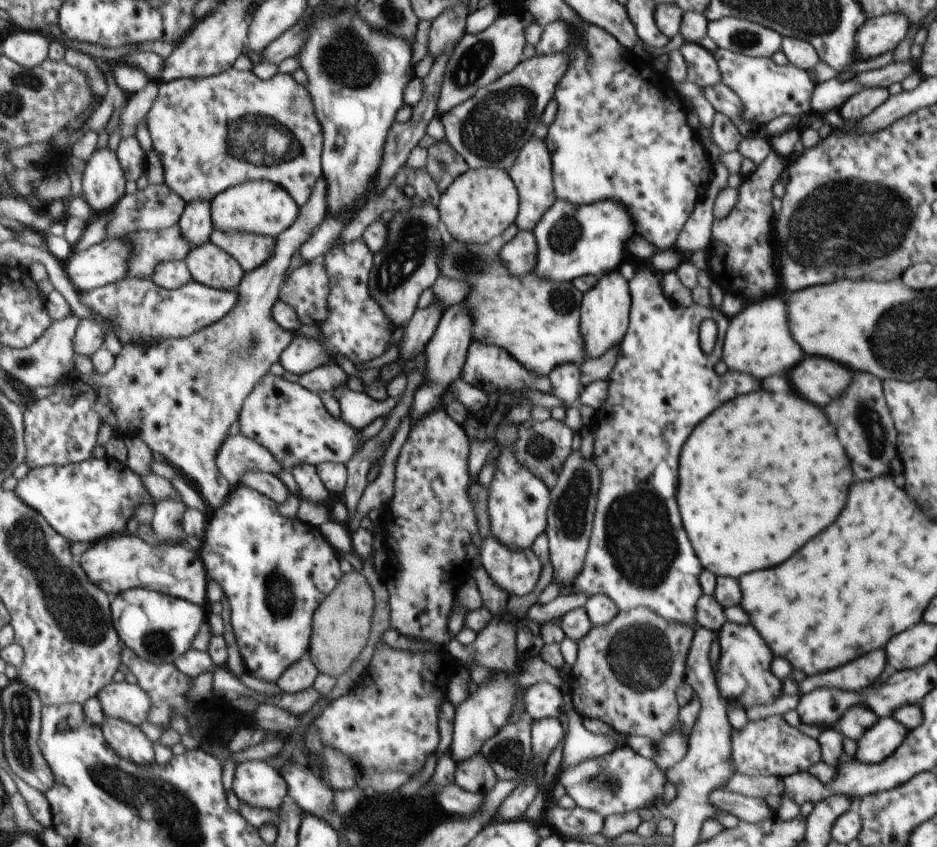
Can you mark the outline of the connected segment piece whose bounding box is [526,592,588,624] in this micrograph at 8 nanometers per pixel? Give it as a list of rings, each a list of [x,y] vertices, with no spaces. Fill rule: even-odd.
[[[580,592],[578,594],[560,594],[547,604],[539,605],[535,603],[532,605],[528,609],[526,618],[543,624],[544,622],[563,616],[575,608],[583,607],[587,599],[588,596],[580,594]]]

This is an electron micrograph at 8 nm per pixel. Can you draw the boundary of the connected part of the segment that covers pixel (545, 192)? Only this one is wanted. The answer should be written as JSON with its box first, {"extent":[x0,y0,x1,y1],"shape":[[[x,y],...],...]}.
{"extent":[507,137,557,231],"shape":[[[532,137],[528,144],[515,156],[516,164],[508,168],[507,173],[514,180],[519,194],[519,211],[516,218],[516,226],[519,231],[533,231],[536,224],[557,201],[554,186],[554,171],[551,164],[551,153],[548,152],[547,144],[540,138]]]}

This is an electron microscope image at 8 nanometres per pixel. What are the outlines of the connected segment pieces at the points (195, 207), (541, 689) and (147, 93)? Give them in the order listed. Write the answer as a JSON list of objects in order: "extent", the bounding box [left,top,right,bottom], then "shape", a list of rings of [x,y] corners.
[{"extent":[179,200,215,251],"shape":[[[206,200],[190,202],[179,222],[180,228],[184,232],[184,238],[192,244],[193,251],[200,246],[212,243],[215,229],[212,204],[213,202],[206,202]]]},{"extent":[522,682,564,720],"shape":[[[538,682],[525,690],[522,704],[527,718],[538,720],[554,716],[564,717],[564,698],[561,689],[548,682]]]},{"extent":[121,81,161,136],"shape":[[[152,81],[142,92],[132,95],[121,122],[122,136],[137,136],[138,126],[149,119],[150,111],[158,100],[161,82]]]}]

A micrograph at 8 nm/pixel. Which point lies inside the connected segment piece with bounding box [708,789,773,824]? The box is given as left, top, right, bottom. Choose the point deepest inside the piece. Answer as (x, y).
(748, 809)

